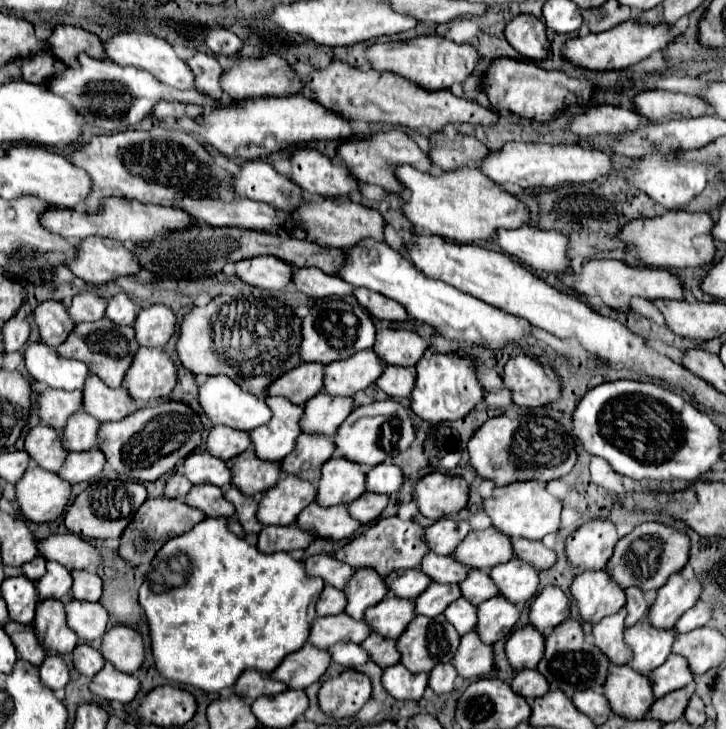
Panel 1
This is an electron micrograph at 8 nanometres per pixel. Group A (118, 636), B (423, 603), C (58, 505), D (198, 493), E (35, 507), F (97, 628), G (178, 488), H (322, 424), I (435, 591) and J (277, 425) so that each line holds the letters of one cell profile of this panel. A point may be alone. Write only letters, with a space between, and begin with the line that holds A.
A
B I
C E
D
F
G
H
J

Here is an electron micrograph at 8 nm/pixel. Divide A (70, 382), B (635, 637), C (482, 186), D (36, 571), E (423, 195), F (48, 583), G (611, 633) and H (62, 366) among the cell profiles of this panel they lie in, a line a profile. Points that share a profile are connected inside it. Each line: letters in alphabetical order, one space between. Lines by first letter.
A H
B
C E
D
F
G

